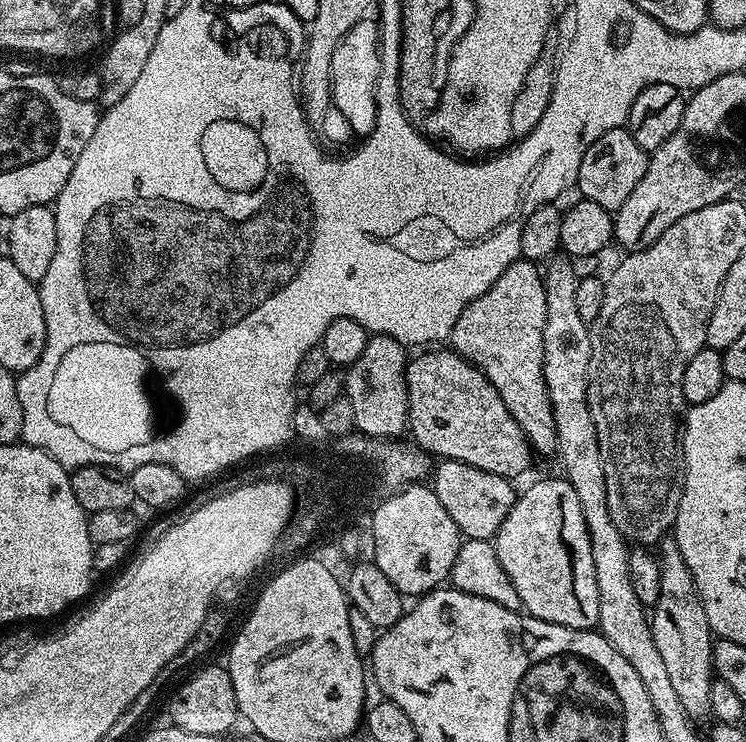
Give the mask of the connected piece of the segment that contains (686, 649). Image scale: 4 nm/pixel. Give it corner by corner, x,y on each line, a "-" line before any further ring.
675,539
659,541
660,585
658,602
651,609
650,623
654,646
660,652
674,691
684,711
693,720
711,713
710,690
714,679
712,645
714,633
706,622
706,610
696,589
694,578
678,550

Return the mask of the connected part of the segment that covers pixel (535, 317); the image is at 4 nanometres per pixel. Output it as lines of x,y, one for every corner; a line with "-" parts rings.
523,258
515,260
502,275
498,282
486,290
454,322
454,330
450,337
451,347
460,356
465,356
475,368
480,368
482,374
498,390
502,402
506,402
506,410
518,422
518,426
524,431
524,437
532,445
533,453
548,456
557,451
556,423
554,422
554,410
550,402
550,394
546,390
546,378
544,377
544,331
546,330
546,286
544,285
544,273
531,260

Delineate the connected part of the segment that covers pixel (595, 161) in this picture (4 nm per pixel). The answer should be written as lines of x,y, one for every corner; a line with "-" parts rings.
627,127
615,128
602,134
602,138
598,138
598,142
594,142
590,150
586,150
582,158
582,166
578,166
575,187
580,188
579,195
583,199
598,202
598,206
614,214
622,206
622,202
630,198
634,186
642,182
642,174
646,174
648,158
649,153
640,148
638,142
634,142

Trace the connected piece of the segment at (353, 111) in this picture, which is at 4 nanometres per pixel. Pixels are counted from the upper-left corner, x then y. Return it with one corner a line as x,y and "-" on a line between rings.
375,19
359,20
339,40
331,55
329,72
332,97
339,112
357,137
367,137
376,125
376,86
380,74
380,29

